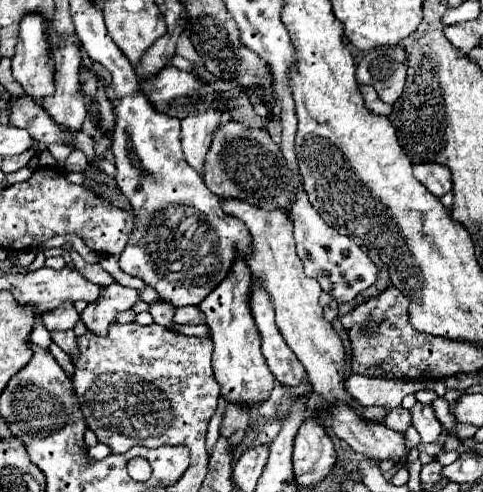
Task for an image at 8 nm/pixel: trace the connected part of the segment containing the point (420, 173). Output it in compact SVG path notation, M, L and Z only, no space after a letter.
M421 163L421 165L415 165L413 167L413 175L435 197L441 197L441 195L449 193L451 187L453 187L449 169L445 165L439 165L439 163Z

